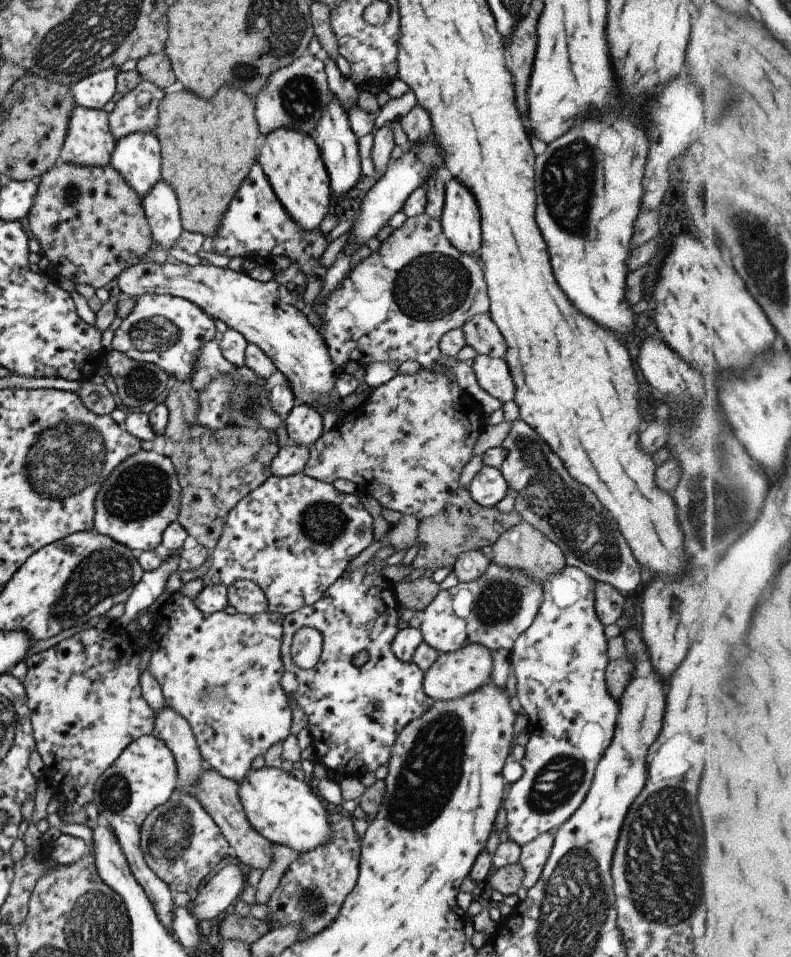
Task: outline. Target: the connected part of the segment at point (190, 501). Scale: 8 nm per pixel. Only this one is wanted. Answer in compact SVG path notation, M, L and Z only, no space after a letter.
M177 381L169 390L163 405L168 411L168 422L162 436L165 438L163 444L163 455L169 458L177 474L177 483L180 489L180 508L176 522L185 530L185 533L200 546L203 546L210 554L219 539L225 516L244 498L251 490L258 488L263 482L270 478L271 460L280 450L277 446L275 431L269 431L261 426L223 428L212 432L207 428L196 424L197 415L197 393L191 384Z

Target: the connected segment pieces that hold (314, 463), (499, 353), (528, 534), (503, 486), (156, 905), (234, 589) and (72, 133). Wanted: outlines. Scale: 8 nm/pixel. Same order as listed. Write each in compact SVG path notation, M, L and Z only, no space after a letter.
M419 369L413 376L396 375L388 382L381 384L378 388L373 389L373 392L365 399L364 403L357 409L343 414L341 418L336 420L336 424L325 432L314 444L309 448L308 458L303 468L303 473L313 479L318 479L323 483L332 484L336 479L345 479L355 484L355 487L363 486L363 494L374 498L382 508L397 511L401 515L413 515L419 522L423 518L433 517L441 513L452 497L455 490L458 490L458 480L460 473L465 464L472 458L472 451L475 447L475 442L479 439L481 432L485 427L485 423L478 415L470 414L463 406L461 398L463 392L456 384L456 380L450 377L445 371L431 371L428 369Z
M487 313L473 316L460 327L466 346L471 347L477 355L504 359L506 345L495 324Z
M521 520L518 524L507 528L491 546L493 558L491 563L505 569L514 569L525 572L530 579L540 585L546 577L561 570L566 565L561 550L550 542L539 530Z
M483 465L469 482L468 494L481 507L496 507L508 490L507 482L498 469Z
M144 735L133 740L94 783L92 803L99 815L109 822L112 834L126 859L129 871L143 893L147 896L157 919L172 934L173 894L169 888L158 880L143 861L138 846L139 828L143 820L157 807L169 801L175 789L176 765L167 746L152 735Z
M240 579L227 586L226 596L228 604L237 613L257 615L269 610L264 593L259 589L259 586L246 579Z
M77 105L70 115L59 161L81 167L105 167L117 138L110 134L108 114Z

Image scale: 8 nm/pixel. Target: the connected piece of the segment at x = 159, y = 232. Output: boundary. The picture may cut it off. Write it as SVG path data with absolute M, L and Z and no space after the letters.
M161 180L140 202L152 243L169 251L182 234L177 198Z

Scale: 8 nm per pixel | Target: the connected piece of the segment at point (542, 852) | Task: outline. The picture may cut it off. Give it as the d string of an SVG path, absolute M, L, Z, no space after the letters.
M547 833L539 834L530 842L520 847L518 864L523 870L521 885L523 888L531 889L540 878L541 870L548 858L554 838Z

